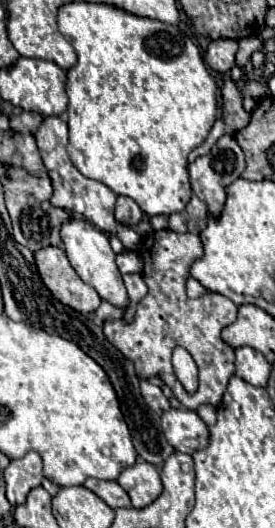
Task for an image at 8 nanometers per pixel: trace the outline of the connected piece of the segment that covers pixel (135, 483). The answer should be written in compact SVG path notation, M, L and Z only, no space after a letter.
M138 459L136 465L124 469L118 477L118 483L130 495L132 507L136 509L150 505L162 493L162 483L156 467L144 459Z

